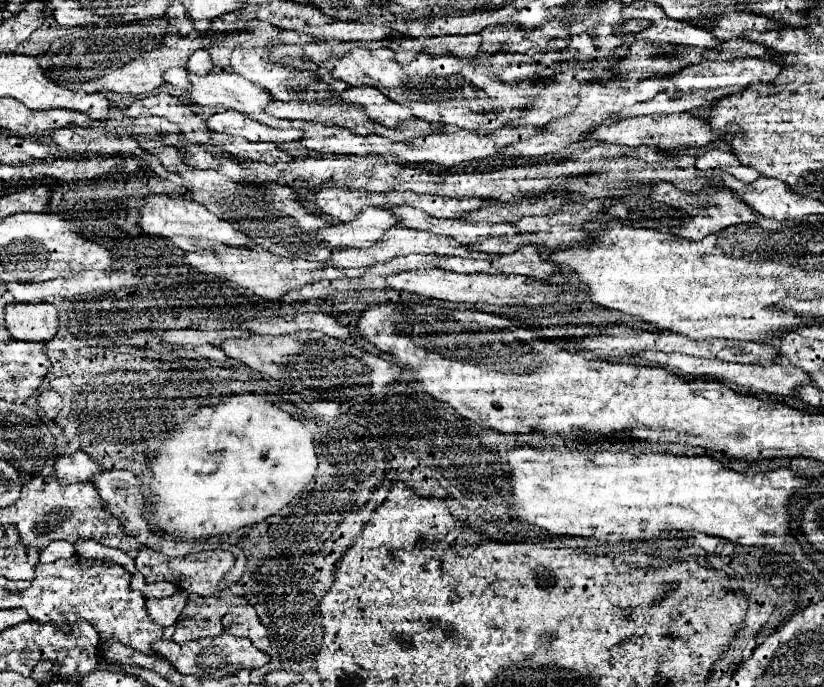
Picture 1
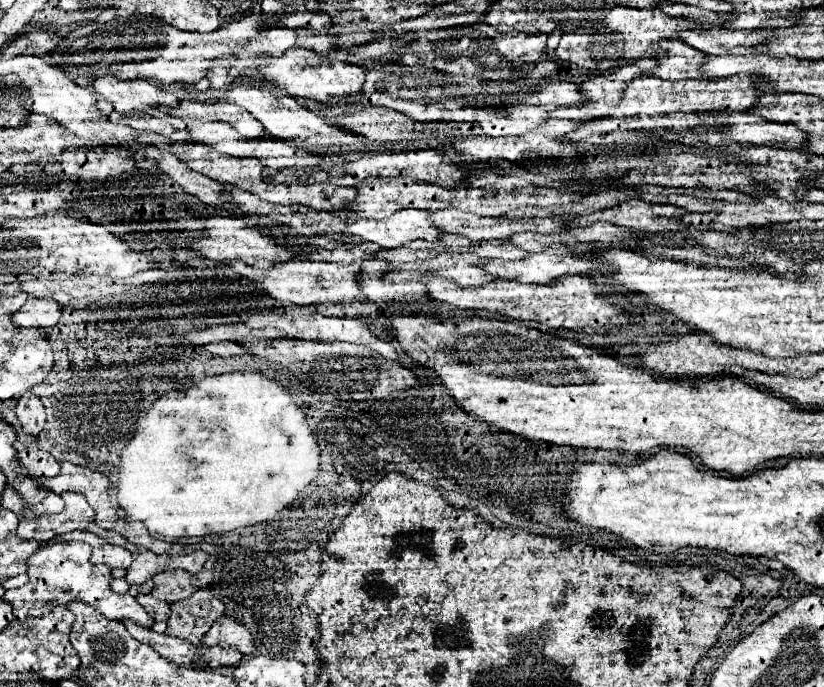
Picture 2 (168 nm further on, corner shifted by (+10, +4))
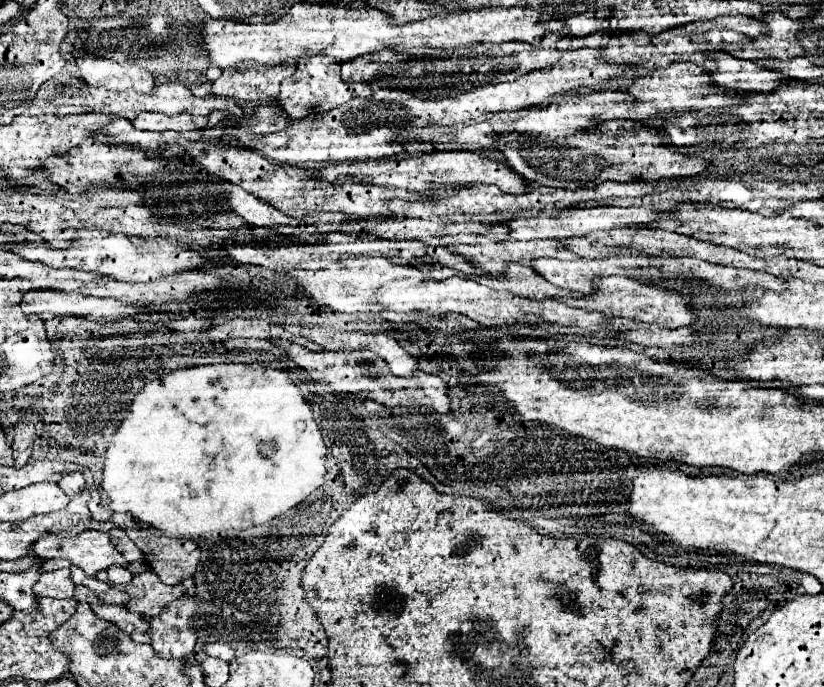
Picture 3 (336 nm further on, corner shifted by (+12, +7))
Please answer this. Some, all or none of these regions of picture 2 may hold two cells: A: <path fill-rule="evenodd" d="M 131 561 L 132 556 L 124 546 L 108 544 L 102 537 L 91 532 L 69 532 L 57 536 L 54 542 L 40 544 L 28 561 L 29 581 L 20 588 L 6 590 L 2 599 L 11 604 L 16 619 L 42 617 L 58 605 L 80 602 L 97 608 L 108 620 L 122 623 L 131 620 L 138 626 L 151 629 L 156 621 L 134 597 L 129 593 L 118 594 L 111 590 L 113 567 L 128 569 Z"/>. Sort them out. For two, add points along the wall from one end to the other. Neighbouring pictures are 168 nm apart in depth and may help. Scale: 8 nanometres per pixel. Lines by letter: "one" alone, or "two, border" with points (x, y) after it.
A: two, border (54, 542), (83, 541), (91, 549), (90, 560), (92, 562), (108, 563), (112, 567)

